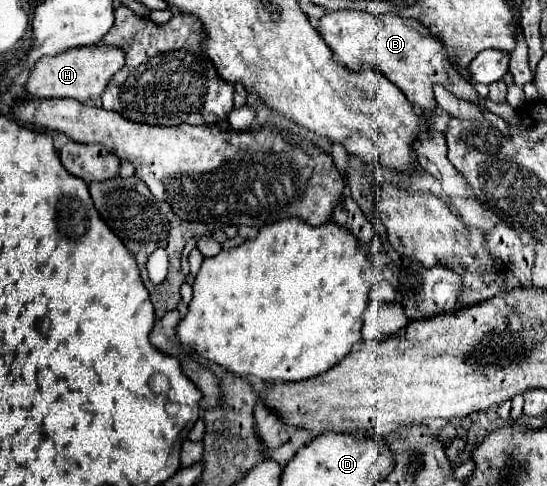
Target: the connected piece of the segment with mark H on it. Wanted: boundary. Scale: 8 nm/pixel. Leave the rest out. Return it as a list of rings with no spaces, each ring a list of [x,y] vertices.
[[[92,45],[92,47],[76,47],[76,51],[64,51],[54,57],[40,59],[26,81],[26,91],[38,99],[76,99],[80,103],[88,103],[98,99],[116,71],[124,67],[124,51],[112,45]]]

